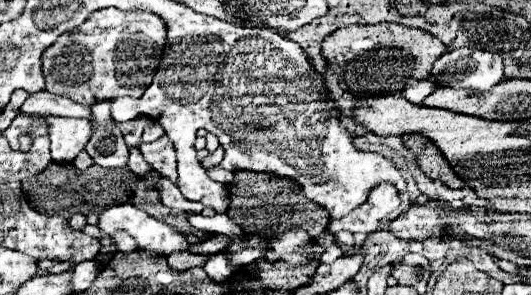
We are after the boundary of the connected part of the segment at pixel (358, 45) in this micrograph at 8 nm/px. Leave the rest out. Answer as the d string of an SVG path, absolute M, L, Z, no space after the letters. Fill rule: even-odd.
M402 24L376 26L346 26L328 34L322 40L322 58L338 76L340 88L350 94L396 94L404 88L408 78L426 80L432 64L446 52L446 46L420 28Z

